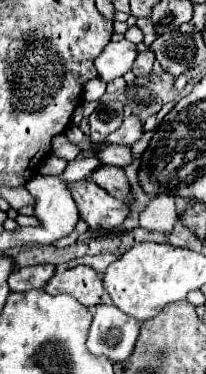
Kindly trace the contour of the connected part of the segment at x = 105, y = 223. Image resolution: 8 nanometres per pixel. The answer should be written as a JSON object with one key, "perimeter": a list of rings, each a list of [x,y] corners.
{"perimeter":[[[75,181],[69,185],[69,189],[77,203],[79,217],[91,229],[119,227],[129,215],[129,207],[123,201],[111,197],[105,189],[99,189],[99,185],[95,185],[93,181]]]}

